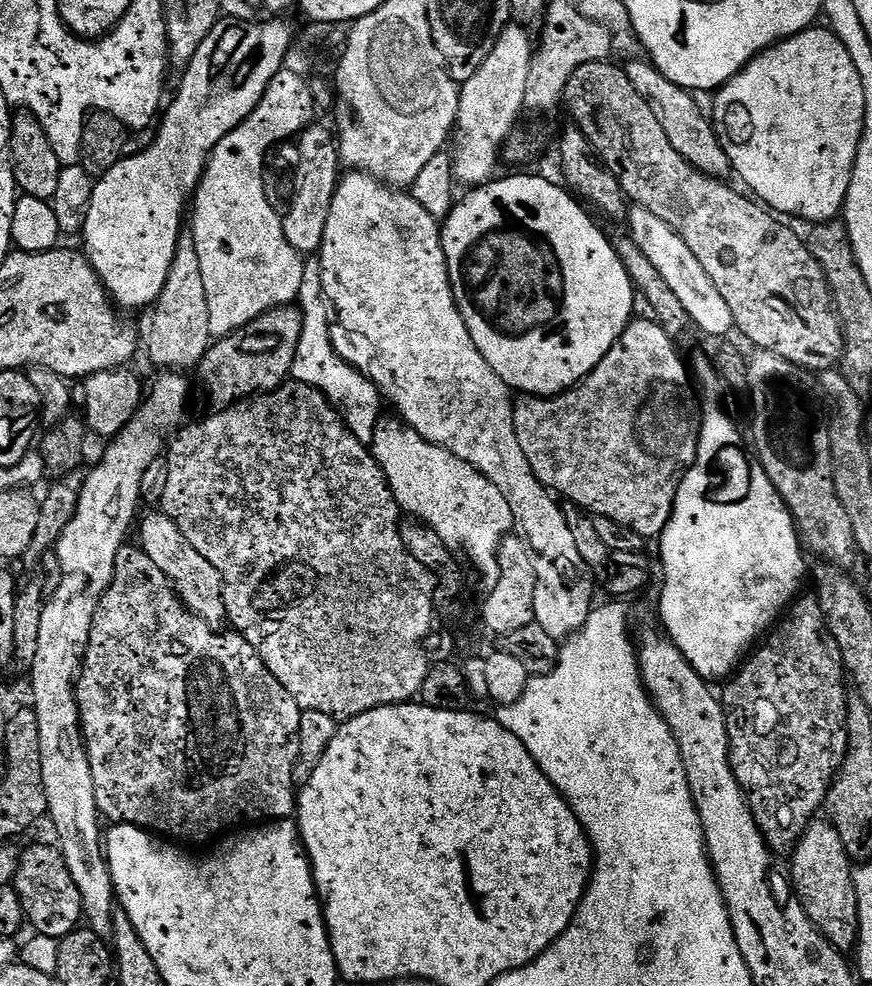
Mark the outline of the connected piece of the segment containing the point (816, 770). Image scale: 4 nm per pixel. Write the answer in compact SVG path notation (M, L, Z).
M812 594L803 596L791 605L775 631L743 661L739 671L727 681L728 689L722 692L722 703L728 713L728 737L732 742L732 769L751 797L752 813L773 850L791 849L804 835L819 813L816 811L825 807L828 792L848 757L850 705L844 689L844 654L828 630L819 599Z

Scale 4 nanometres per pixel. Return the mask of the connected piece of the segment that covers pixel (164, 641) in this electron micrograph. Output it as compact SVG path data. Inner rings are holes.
M143 554L126 560L119 565L116 581L109 586L107 594L100 600L100 609L92 623L92 641L82 678L82 727L86 733L88 757L94 774L96 801L101 817L108 822L136 824L139 828L147 828L153 834L183 842L185 845L204 844L212 839L215 841L245 826L260 826L265 822L289 819L298 808L296 751L299 753L302 748L300 703L288 693L282 682L278 682L278 678L274 678L274 674L270 674L266 662L256 653L255 646L245 636L232 630L228 630L223 636L222 633L215 632L202 617L195 616L180 601L181 593L174 587L173 581L168 579L165 569L159 568L151 558Z

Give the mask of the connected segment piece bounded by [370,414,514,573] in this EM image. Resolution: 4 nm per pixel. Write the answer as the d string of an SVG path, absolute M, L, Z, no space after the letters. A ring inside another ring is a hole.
M388 414L380 417L370 451L405 513L413 512L419 523L433 528L449 545L465 548L478 567L492 573L497 571L498 553L511 533L508 531L514 528L514 517L512 507L494 482L462 462L462 458L424 440L403 420L391 420Z

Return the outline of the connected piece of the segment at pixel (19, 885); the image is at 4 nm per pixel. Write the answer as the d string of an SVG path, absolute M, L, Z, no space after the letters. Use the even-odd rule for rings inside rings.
M36 844L29 852L25 851L16 872L14 887L24 906L27 923L33 924L39 935L62 941L65 936L81 927L86 916L84 899L59 847Z

